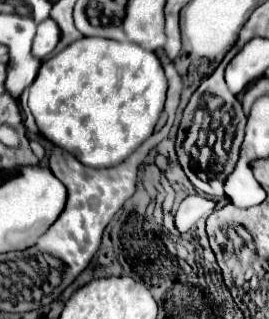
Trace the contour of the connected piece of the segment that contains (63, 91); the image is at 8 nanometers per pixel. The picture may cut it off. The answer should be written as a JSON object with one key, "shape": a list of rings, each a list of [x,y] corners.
{"shape":[[[81,37],[75,43],[71,43],[67,49],[59,51],[57,55],[53,55],[51,59],[47,59],[47,61],[41,63],[39,75],[37,75],[37,79],[29,87],[29,111],[35,117],[35,123],[39,127],[39,133],[45,139],[49,139],[51,143],[55,143],[57,147],[73,153],[83,165],[89,165],[89,167],[113,167],[113,165],[119,165],[121,161],[125,161],[153,133],[155,123],[159,121],[161,111],[163,111],[165,91],[167,91],[167,79],[165,79],[165,73],[163,73],[161,63],[159,63],[159,59],[157,59],[157,55],[153,51],[145,51],[145,49],[141,49],[135,43],[121,43],[121,41],[101,39],[101,37]]]}

